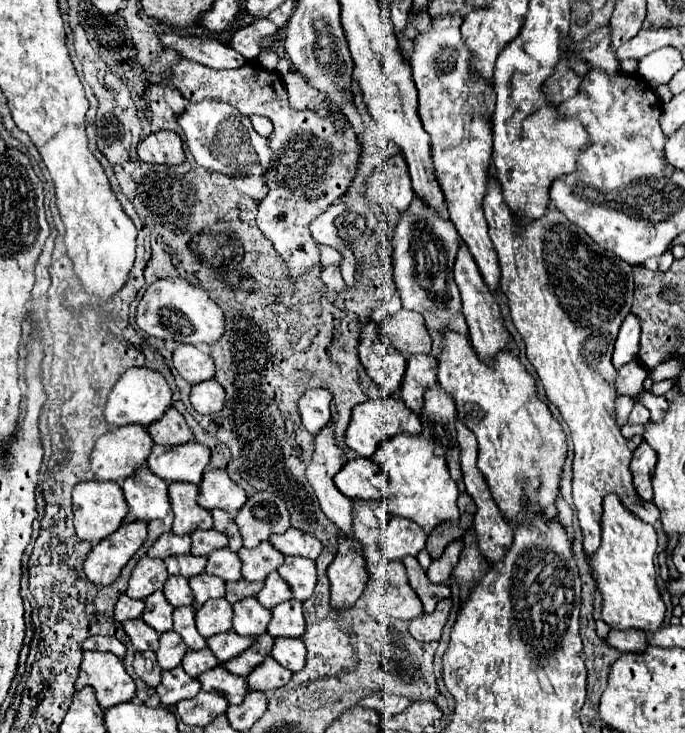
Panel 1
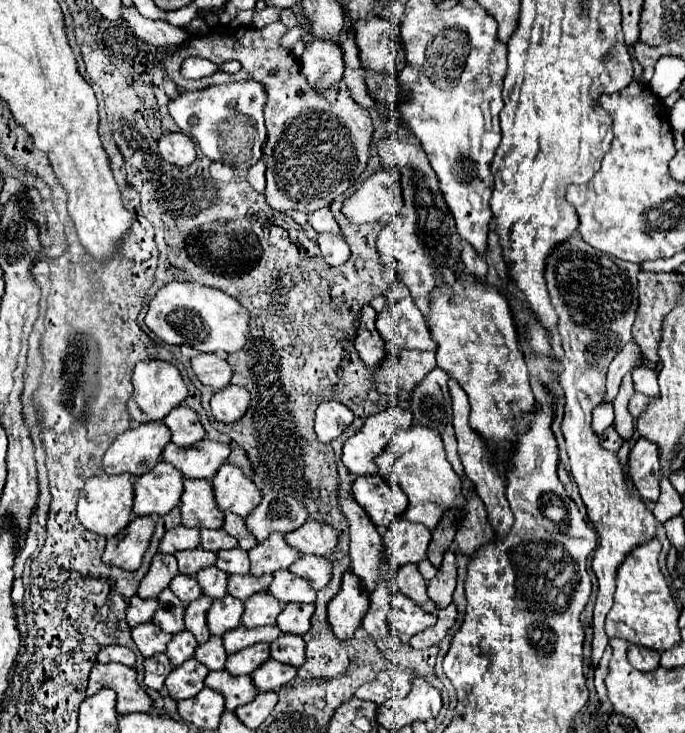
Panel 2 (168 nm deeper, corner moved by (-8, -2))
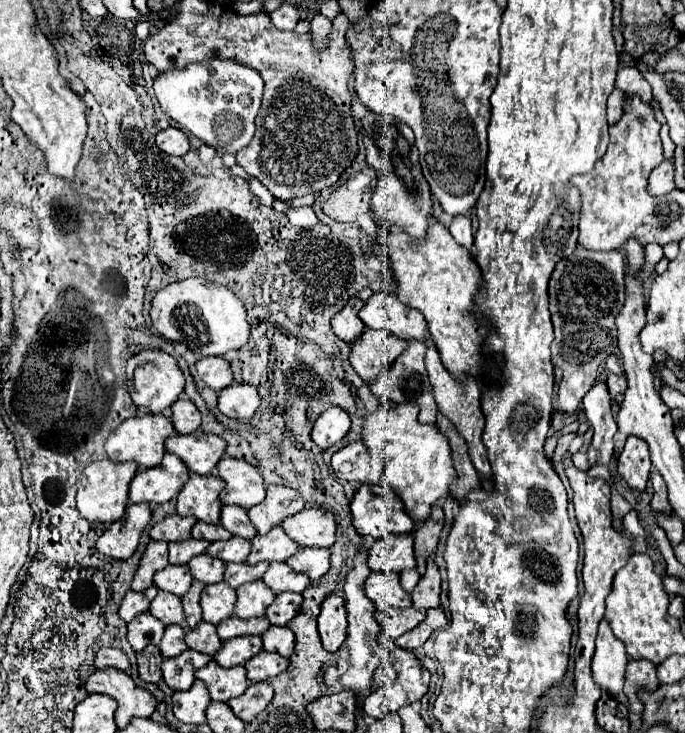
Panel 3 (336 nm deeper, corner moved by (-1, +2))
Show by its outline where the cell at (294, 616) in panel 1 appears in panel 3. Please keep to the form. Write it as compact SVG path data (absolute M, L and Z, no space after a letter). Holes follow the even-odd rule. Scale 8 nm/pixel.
M285 592L273 600L273 604L267 608L265 616L271 624L287 626L287 622L299 612L299 606L301 606L301 594Z

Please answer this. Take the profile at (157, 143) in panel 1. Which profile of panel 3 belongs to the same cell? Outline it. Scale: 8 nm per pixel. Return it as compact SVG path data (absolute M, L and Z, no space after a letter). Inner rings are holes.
M173 126L167 128L167 130L161 130L157 134L157 138L155 138L155 144L163 152L167 152L171 156L185 156L189 152L189 138L187 138L187 134L183 130L179 130L179 128L173 128Z

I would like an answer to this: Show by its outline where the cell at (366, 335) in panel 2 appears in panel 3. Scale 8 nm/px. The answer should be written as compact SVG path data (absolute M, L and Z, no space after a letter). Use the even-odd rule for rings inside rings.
M349 298L349 302L345 304L345 308L341 312L337 312L331 320L333 332L345 340L347 344L351 344L357 336L361 336L361 332L365 330L365 324L361 322L361 318L357 316L357 312L361 310L363 302L359 298Z

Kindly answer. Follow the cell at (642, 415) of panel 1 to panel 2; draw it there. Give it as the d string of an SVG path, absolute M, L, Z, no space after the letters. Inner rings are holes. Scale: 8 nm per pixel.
M634 394L632 398L630 398L630 404L628 404L628 410L630 410L630 414L634 416L634 420L636 418L640 418L640 414L646 410L646 406L650 404L650 400L644 396L644 394Z

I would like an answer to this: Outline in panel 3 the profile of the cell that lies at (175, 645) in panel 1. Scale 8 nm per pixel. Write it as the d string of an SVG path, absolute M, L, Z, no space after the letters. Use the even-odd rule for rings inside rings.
M171 624L165 628L165 634L163 634L163 640L159 642L159 650L161 650L161 656L163 658L173 658L173 656L179 656L181 652L187 650L187 644L183 640L185 636L185 630L177 624Z

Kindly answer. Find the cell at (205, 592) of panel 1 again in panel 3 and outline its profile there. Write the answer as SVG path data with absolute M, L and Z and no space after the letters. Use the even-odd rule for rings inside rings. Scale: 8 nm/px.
M201 554L201 556L189 560L189 568L191 568L191 576L195 580L201 580L203 584L217 584L223 580L225 564L209 554Z

